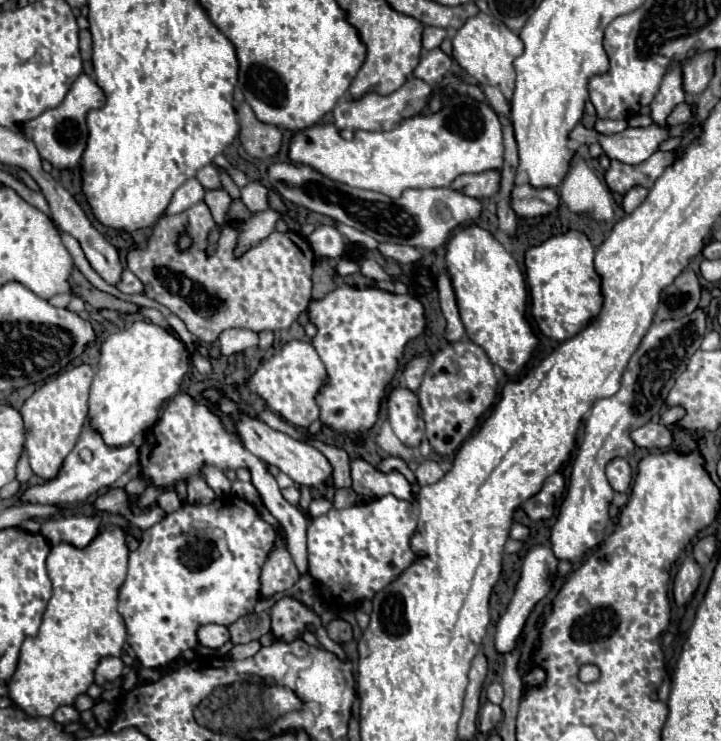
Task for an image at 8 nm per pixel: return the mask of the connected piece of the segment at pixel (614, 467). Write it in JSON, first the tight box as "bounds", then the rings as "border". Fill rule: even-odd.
{"bounds":[607,458,633,492],"border":[[[613,458],[607,464],[607,478],[615,492],[627,492],[633,481],[629,462],[625,458]]]}

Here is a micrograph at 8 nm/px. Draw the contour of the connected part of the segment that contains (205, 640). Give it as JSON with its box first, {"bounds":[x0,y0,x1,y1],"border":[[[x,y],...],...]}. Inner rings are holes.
{"bounds":[197,624,229,648],"border":[[[205,624],[199,626],[197,640],[205,648],[221,648],[229,640],[229,630],[219,624]]]}

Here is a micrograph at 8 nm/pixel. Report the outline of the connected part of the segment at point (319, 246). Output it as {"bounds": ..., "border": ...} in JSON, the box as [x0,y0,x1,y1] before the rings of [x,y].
{"bounds":[309,226,345,260],"border":[[[317,226],[315,232],[309,236],[309,244],[319,258],[339,260],[345,254],[345,242],[337,228],[333,226]]]}

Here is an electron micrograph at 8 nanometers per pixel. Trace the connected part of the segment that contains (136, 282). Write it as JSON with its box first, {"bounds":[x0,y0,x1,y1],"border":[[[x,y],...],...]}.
{"bounds":[117,270,145,294],"border":[[[125,270],[125,272],[123,272],[123,278],[121,278],[121,282],[117,284],[117,288],[119,288],[121,292],[125,292],[125,294],[143,294],[143,292],[145,292],[143,282],[141,282],[131,270]]]}

